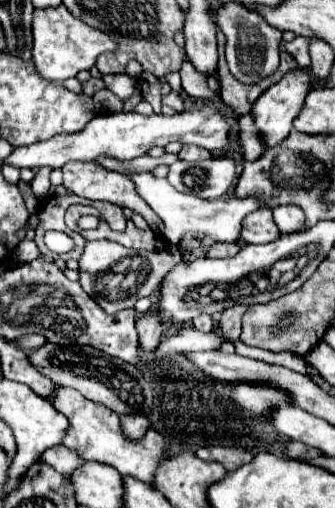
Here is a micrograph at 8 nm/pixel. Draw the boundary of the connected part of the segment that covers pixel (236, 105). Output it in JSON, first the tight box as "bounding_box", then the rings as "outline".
{"bounding_box":[217,33,297,115],"outline":[[[219,33],[219,67],[217,67],[217,79],[219,83],[223,85],[223,101],[227,105],[233,107],[233,111],[237,115],[243,115],[243,113],[249,113],[251,109],[251,103],[267,89],[271,87],[273,83],[277,83],[287,71],[295,69],[297,63],[295,59],[289,55],[289,53],[281,53],[281,65],[275,73],[271,73],[267,79],[259,81],[259,83],[253,83],[253,85],[245,85],[241,81],[237,81],[229,67],[227,67],[227,61],[225,61],[225,35]]]}

